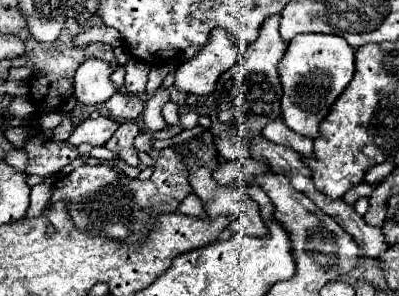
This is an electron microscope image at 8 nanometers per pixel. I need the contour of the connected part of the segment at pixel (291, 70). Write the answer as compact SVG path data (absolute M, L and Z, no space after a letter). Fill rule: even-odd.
M297 34L285 50L277 70L283 88L281 96L281 118L285 126L301 136L317 138L319 124L329 114L329 106L347 88L355 72L355 50L345 42L345 38L329 34Z

